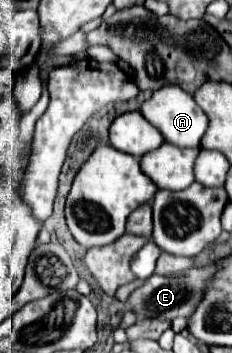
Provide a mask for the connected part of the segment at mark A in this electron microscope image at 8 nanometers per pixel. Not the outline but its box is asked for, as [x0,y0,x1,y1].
[140,84,208,148]

